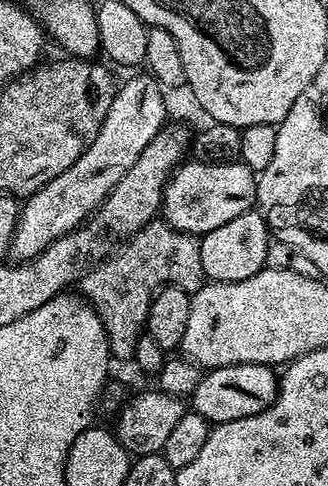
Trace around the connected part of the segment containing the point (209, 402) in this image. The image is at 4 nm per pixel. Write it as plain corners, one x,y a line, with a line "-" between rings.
263,364
215,366
208,372
202,373
191,395
191,406
193,402
192,409
210,424
243,420
268,408
277,399
278,385
278,371
271,366

